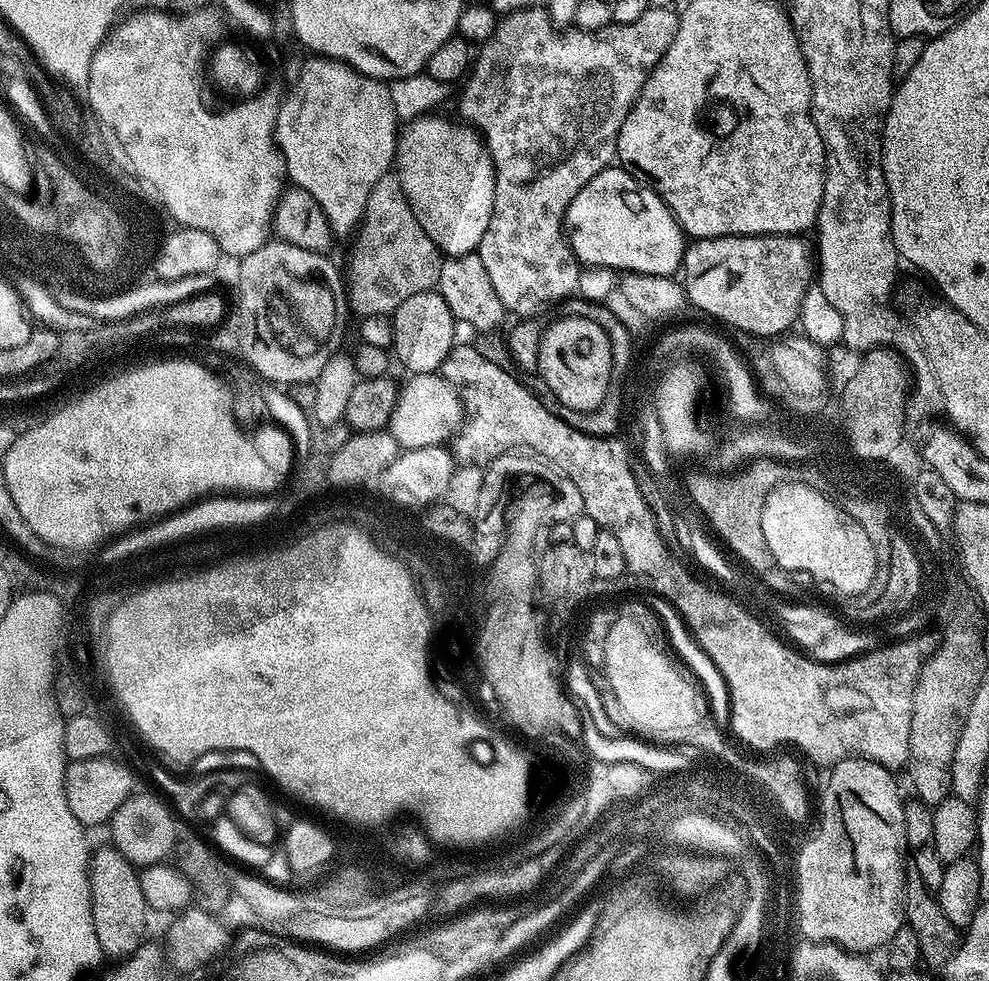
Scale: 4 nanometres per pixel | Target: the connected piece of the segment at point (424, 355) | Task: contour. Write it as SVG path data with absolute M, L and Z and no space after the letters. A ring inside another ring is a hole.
M439 291L423 292L414 294L414 298L406 298L406 302L399 304L395 312L391 313L390 319L394 330L394 356L398 364L405 368L405 373L440 372L450 350L457 343L458 321L453 318L450 306L446 306Z

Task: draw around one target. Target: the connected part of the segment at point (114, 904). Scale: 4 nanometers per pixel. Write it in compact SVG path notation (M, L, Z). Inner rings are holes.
M106 846L91 853L88 862L88 886L92 895L94 934L98 934L98 946L105 957L123 958L139 948L144 936L144 923L150 917L150 909L142 894L140 872L119 850Z

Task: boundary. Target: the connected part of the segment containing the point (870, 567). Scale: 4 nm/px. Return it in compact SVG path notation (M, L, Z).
M811 483L779 484L766 498L766 506L762 510L762 534L766 534L766 546L770 546L775 567L789 568L792 572L805 572L816 580L825 580L833 584L848 598L865 592L874 582L876 573L876 555L874 546L870 546L870 538L866 538L866 530L857 522L852 514L844 511L833 500L829 500Z

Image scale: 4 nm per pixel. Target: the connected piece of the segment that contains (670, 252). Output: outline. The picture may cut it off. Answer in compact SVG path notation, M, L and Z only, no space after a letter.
M619 166L602 170L578 190L564 223L573 254L589 268L675 277L684 263L686 237L666 202Z

